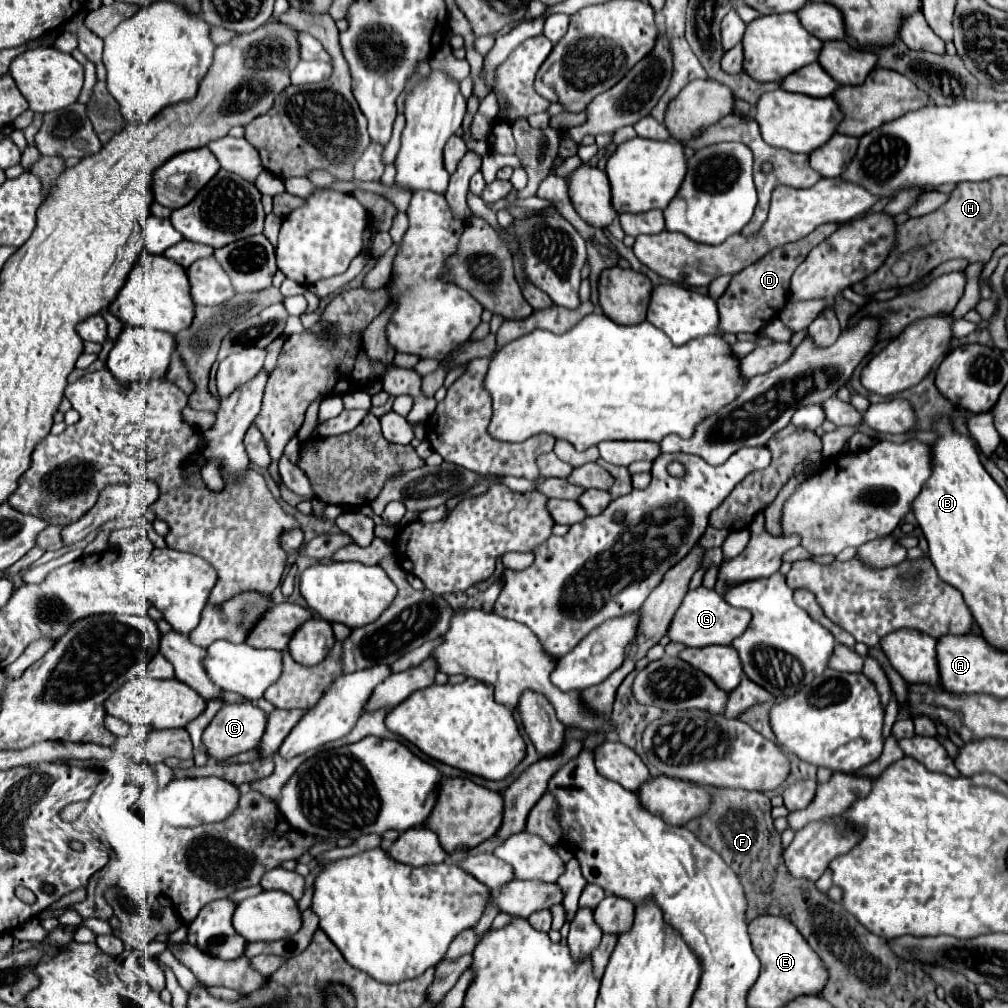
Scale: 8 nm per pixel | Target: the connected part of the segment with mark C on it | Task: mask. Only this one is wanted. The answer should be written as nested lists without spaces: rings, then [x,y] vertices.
[[[254,702],[248,704],[224,704],[220,712],[214,716],[214,720],[208,724],[208,728],[202,734],[202,746],[206,748],[206,754],[214,762],[222,762],[226,758],[232,758],[236,754],[248,752],[260,744],[260,738],[266,730],[268,714],[262,712]]]

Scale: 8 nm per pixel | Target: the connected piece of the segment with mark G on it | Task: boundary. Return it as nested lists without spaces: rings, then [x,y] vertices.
[[[698,586],[696,590],[690,590],[686,598],[682,600],[680,608],[676,610],[672,624],[668,628],[668,638],[672,642],[680,642],[690,648],[702,648],[712,644],[732,644],[734,638],[740,636],[750,624],[750,612],[732,608],[728,602],[722,600],[722,596],[716,590],[708,590],[704,586]]]

